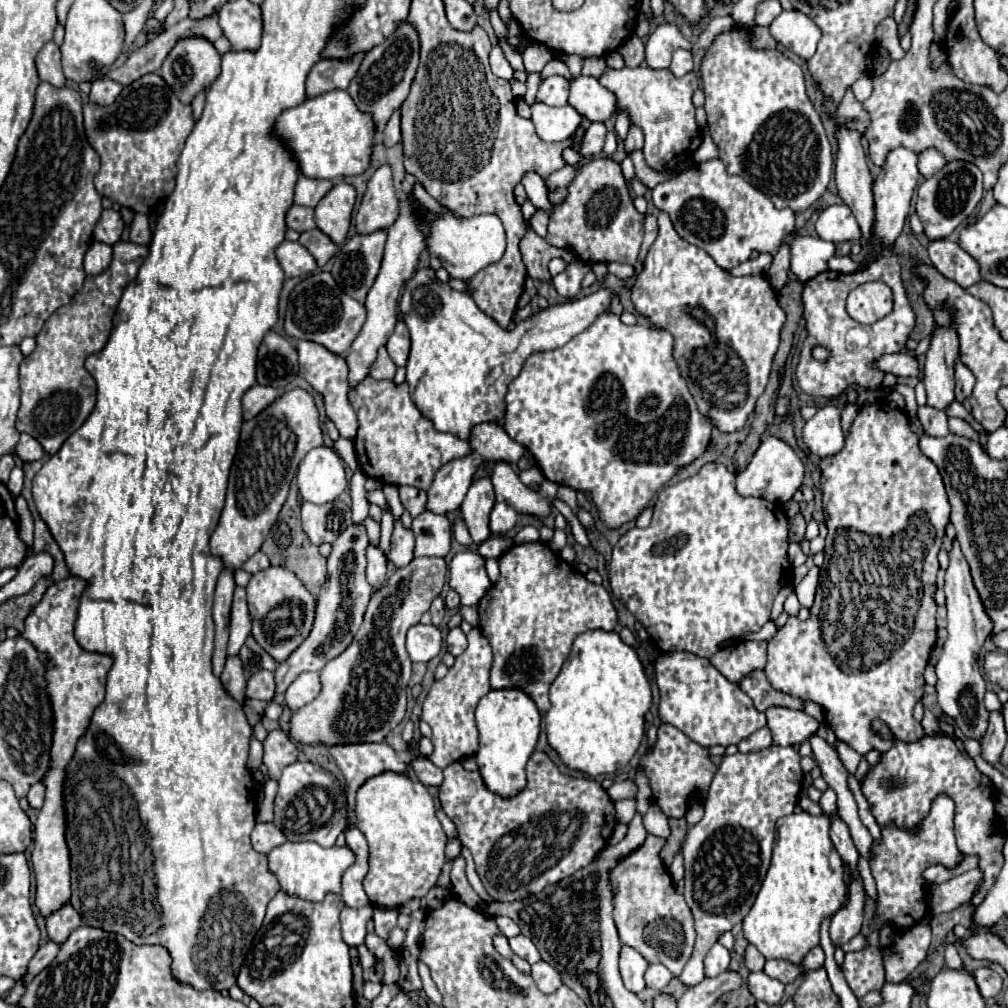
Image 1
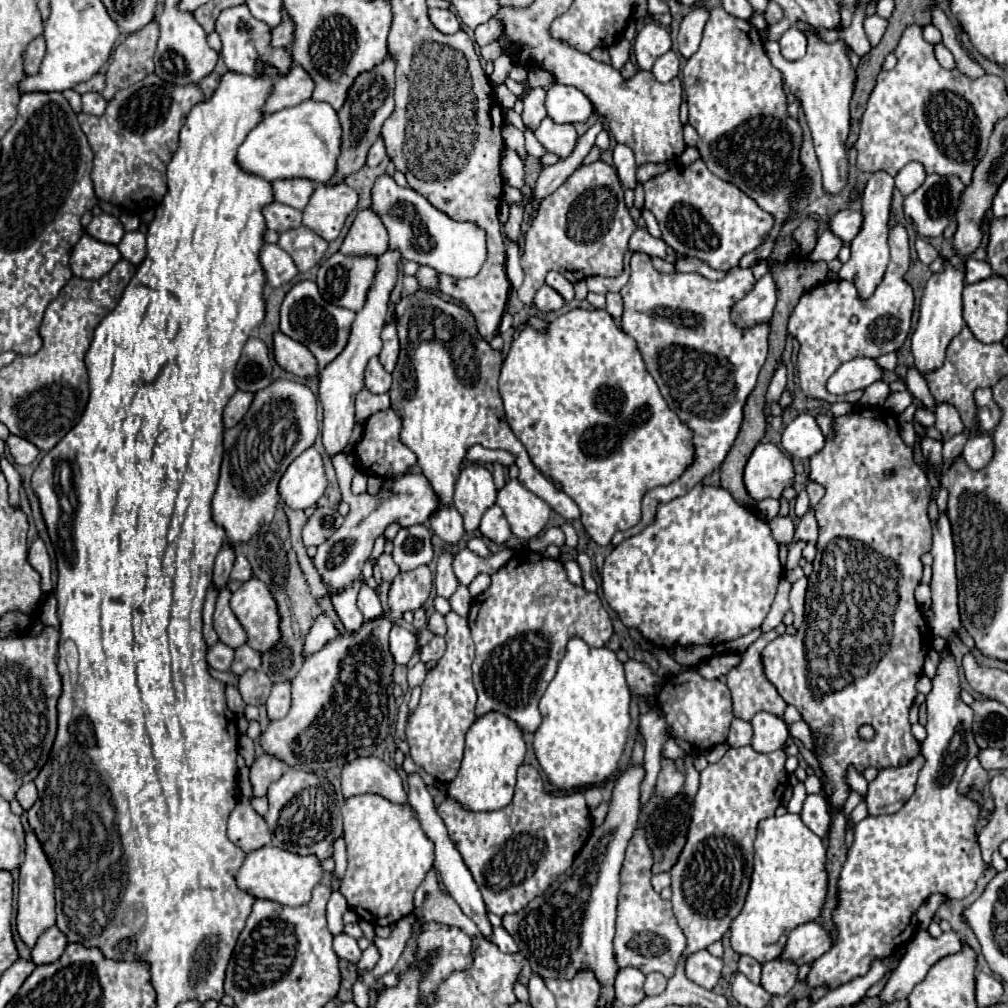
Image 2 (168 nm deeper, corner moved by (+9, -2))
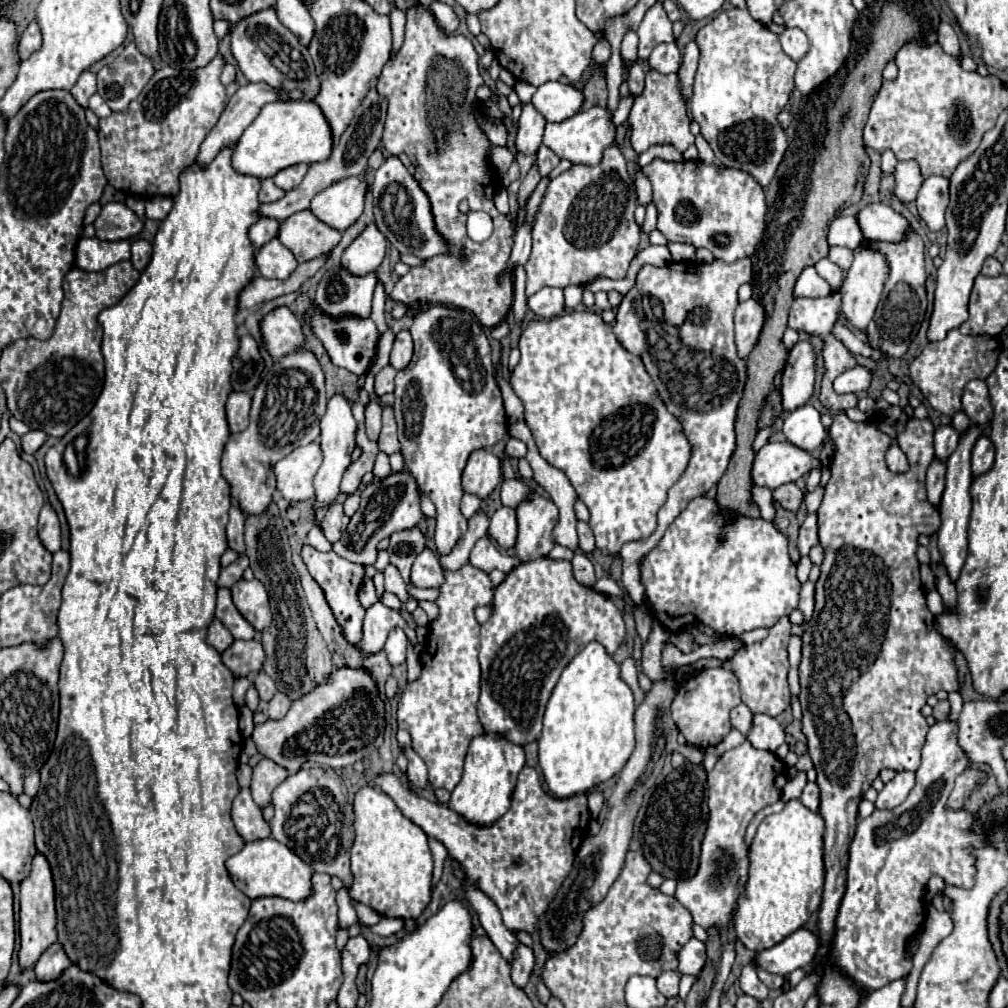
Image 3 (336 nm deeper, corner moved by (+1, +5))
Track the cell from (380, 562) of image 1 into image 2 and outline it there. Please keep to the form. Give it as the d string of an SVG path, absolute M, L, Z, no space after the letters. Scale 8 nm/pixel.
M362 582L360 592L358 592L358 608L364 614L364 620L370 620L370 618L382 614L382 604L380 604L376 592L366 582Z

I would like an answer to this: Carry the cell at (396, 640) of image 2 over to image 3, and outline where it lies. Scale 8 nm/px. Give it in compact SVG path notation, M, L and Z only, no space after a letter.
M392 629L388 635L388 641L386 641L386 647L384 647L388 663L392 667L406 661L406 645L408 645L406 633L402 629Z

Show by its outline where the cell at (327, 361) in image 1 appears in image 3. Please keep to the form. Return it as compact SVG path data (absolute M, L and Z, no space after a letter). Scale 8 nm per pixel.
M276 307L260 321L262 341L272 359L284 357L304 345L300 321L288 307Z

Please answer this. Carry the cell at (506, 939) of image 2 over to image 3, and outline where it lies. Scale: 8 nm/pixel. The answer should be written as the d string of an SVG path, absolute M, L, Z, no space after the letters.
M520 945L516 949L516 959L514 959L514 965L512 965L512 981L518 989L526 987L526 983L532 975L532 969L534 969L532 949L528 949L526 945Z

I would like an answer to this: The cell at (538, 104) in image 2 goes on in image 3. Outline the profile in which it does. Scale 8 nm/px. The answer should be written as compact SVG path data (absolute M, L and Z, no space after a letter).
M530 103L524 105L520 115L520 129L516 137L516 151L524 155L534 155L542 145L544 125L546 121L542 121L542 115Z

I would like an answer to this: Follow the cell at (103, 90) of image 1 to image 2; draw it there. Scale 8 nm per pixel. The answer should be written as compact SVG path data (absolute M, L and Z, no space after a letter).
M100 92L82 94L82 112L86 112L86 114L100 116L106 110L106 104L108 104L108 100Z

